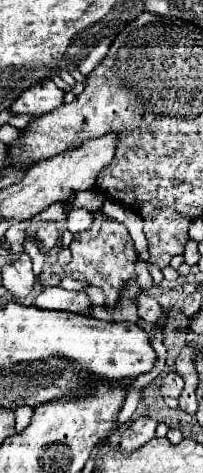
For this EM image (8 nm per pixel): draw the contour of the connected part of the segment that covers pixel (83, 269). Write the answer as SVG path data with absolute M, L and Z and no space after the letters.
M101 210L91 212L91 216L93 216L91 228L85 232L73 234L73 242L69 246L73 252L73 260L65 266L65 274L73 280L87 282L91 286L101 288L103 294L107 296L105 306L113 308L117 304L117 300L121 298L123 286L137 278L135 262L139 260L139 254L137 254L133 240L131 240L131 236L123 224L105 216Z

